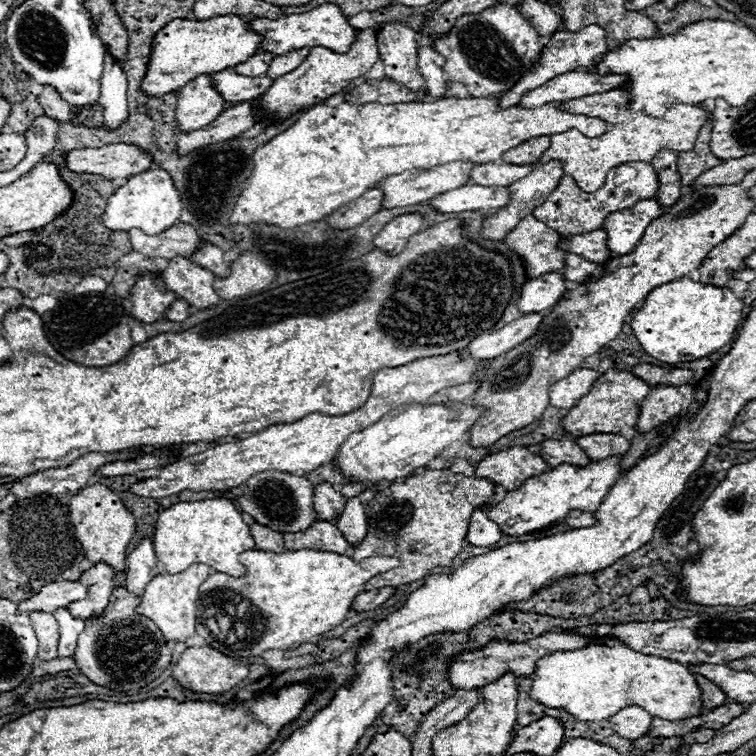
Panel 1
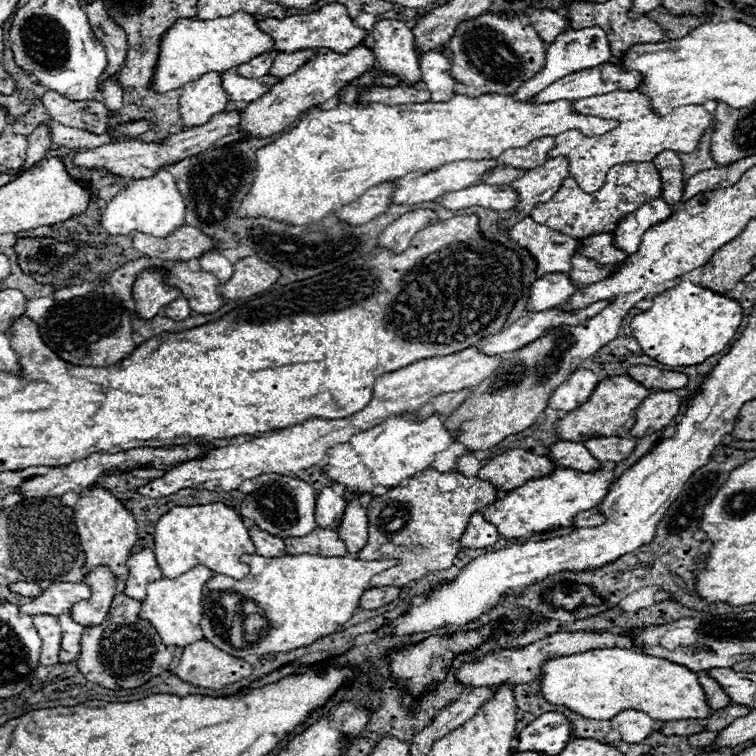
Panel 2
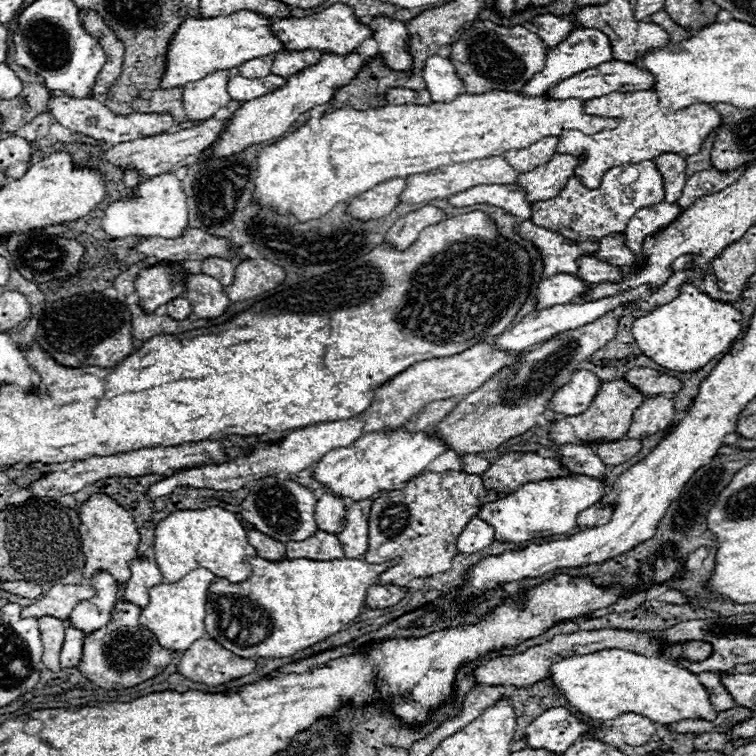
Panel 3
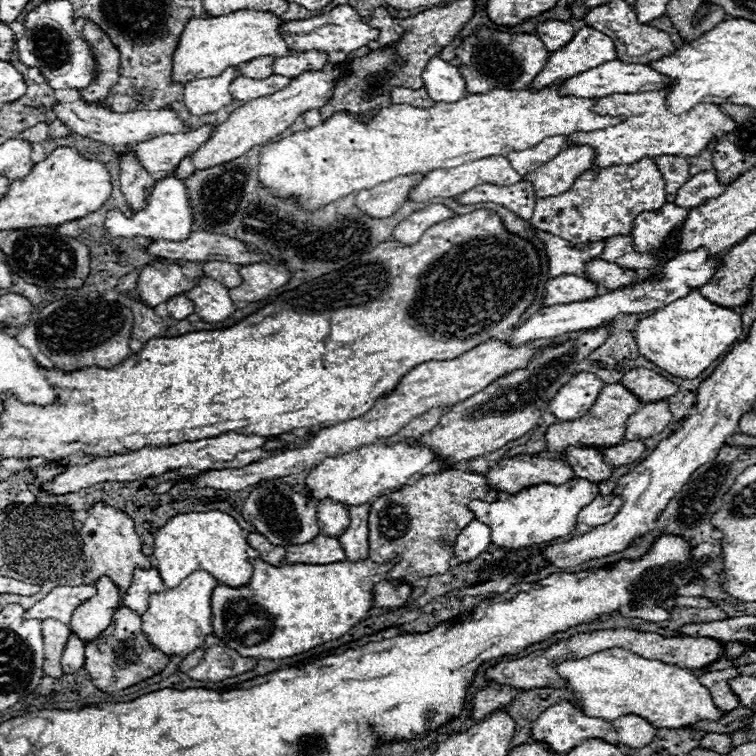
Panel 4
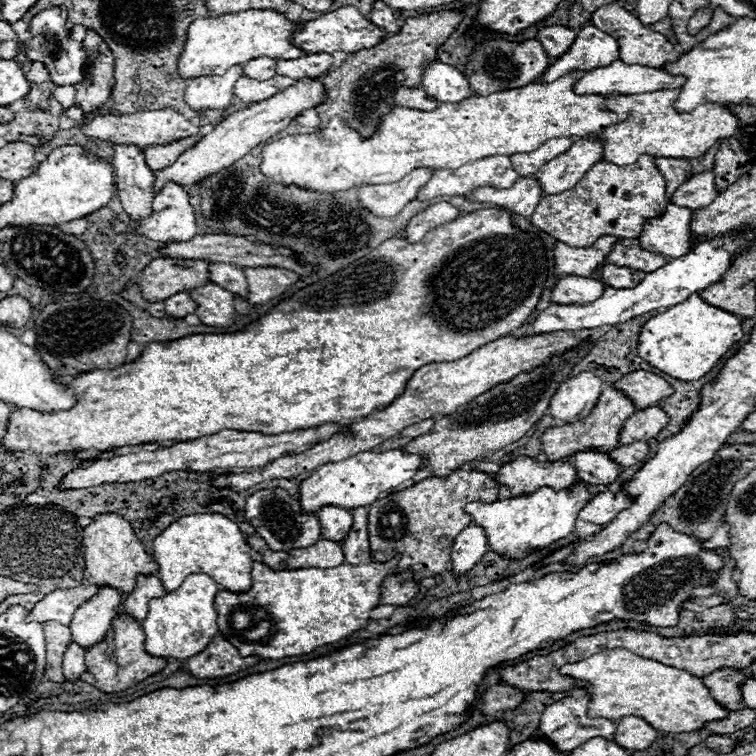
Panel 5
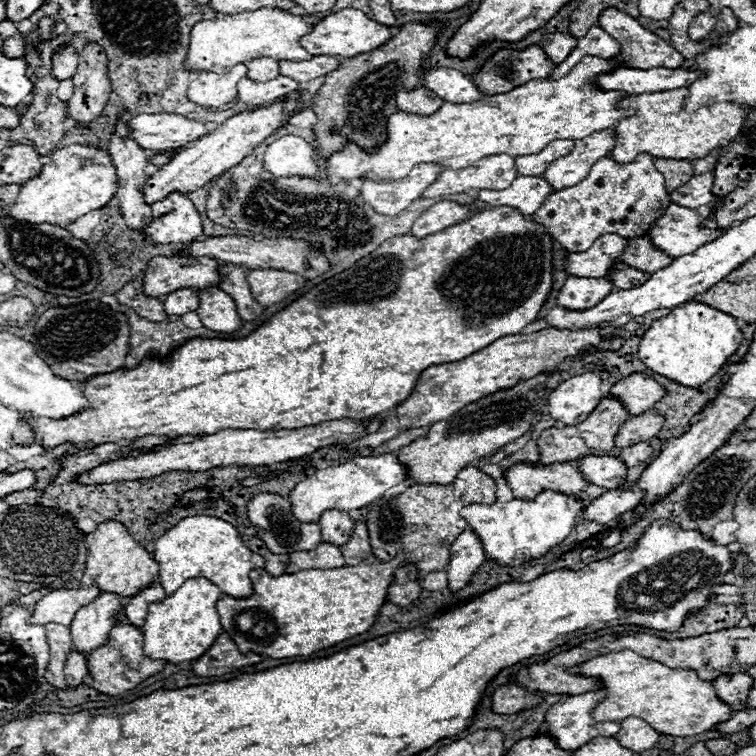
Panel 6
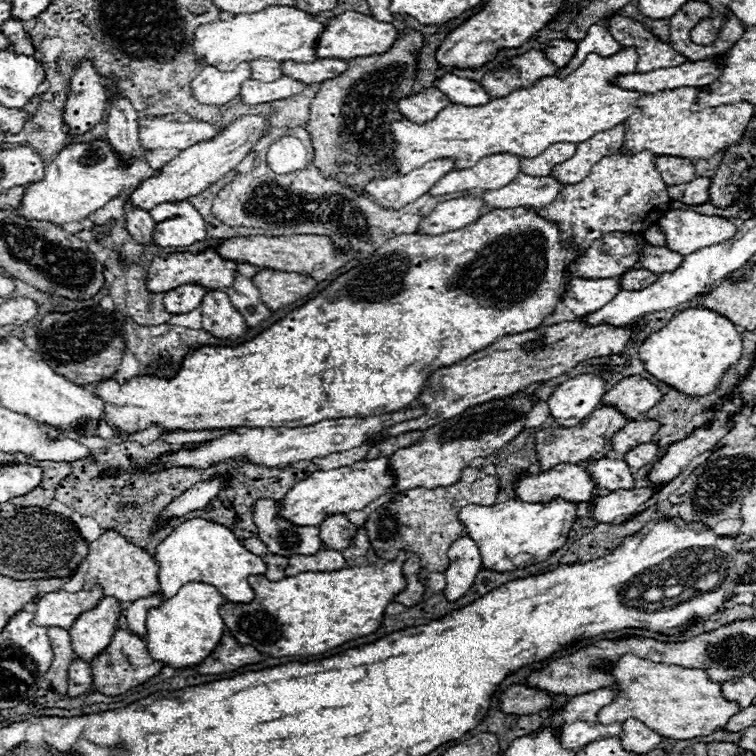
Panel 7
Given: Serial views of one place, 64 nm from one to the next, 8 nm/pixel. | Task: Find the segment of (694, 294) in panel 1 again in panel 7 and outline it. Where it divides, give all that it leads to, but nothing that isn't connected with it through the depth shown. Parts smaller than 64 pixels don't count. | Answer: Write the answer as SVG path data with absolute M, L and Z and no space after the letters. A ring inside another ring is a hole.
M690 308L676 314L664 328L654 332L640 346L640 360L644 368L654 378L686 396L712 394L724 372L732 368L740 356L742 340L736 326L728 318L706 308Z

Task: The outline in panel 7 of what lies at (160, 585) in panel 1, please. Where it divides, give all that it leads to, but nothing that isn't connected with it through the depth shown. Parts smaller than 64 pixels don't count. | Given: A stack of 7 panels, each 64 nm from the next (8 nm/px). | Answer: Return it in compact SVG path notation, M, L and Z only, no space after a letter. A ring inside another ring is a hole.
M184 584L174 598L168 598L162 604L162 608L152 608L152 612L148 612L146 648L150 656L172 668L198 666L206 656L212 654L226 630L226 624L220 616L220 606L224 602L224 596L208 584Z

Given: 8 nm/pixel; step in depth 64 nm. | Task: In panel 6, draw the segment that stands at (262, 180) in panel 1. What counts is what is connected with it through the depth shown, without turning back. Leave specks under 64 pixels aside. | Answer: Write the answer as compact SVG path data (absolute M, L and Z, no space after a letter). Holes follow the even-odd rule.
M586 56L568 76L558 78L558 80L532 80L524 86L518 86L506 94L496 94L496 96L484 96L478 102L472 104L452 104L446 102L436 114L432 116L414 116L406 112L396 112L394 116L388 118L388 140L384 146L380 146L376 152L366 154L360 152L356 144L346 144L342 152L334 152L330 158L330 164L324 166L318 162L318 154L314 148L306 144L304 138L298 136L282 136L276 142L268 144L266 154L264 154L264 168L272 172L274 176L328 176L332 184L336 182L352 182L356 178L368 178L368 180L400 180L408 176L408 172L416 164L424 162L436 162L452 170L468 168L476 160L494 156L494 154L510 154L510 156L528 156L536 154L542 148L546 148L552 140L582 140L594 132L614 128L620 120L626 118L626 114L632 114L632 110L622 110L616 106L622 98L630 98L626 92L616 92L616 90L600 90L596 86L596 78L600 74L610 74L614 68L626 66L622 58L612 58L612 60L600 60L596 56Z

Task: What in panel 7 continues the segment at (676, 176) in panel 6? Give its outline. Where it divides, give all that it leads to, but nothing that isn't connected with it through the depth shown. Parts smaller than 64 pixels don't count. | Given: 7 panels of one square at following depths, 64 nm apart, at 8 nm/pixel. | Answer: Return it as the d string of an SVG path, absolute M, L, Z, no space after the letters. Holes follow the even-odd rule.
M656 156L656 170L660 172L662 180L666 186L672 184L686 184L696 178L694 174L694 162L688 158L678 158L678 156Z

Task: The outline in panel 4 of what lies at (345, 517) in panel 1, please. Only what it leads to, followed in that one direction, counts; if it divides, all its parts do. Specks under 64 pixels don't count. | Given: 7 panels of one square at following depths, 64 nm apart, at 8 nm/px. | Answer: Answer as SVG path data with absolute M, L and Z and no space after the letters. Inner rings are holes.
M370 504L350 506L350 526L340 536L340 546L346 552L346 560L368 560L368 512Z

